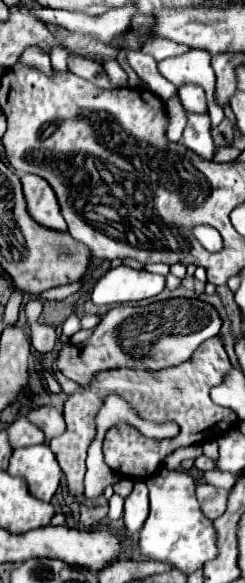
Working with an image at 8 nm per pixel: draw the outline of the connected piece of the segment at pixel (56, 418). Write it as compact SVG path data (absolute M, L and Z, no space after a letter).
M40 407L40 409L34 409L28 413L28 421L34 421L36 427L40 427L44 431L44 445L48 445L48 441L52 437L58 437L64 433L66 425L64 425L64 417L58 409L54 407Z

